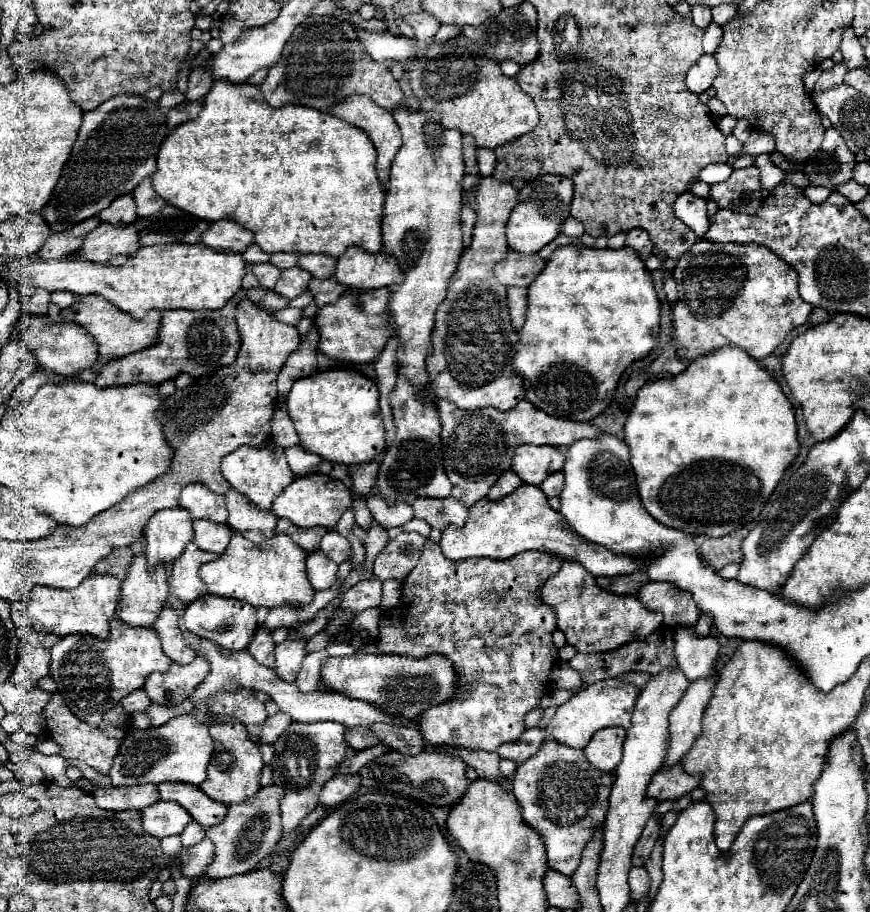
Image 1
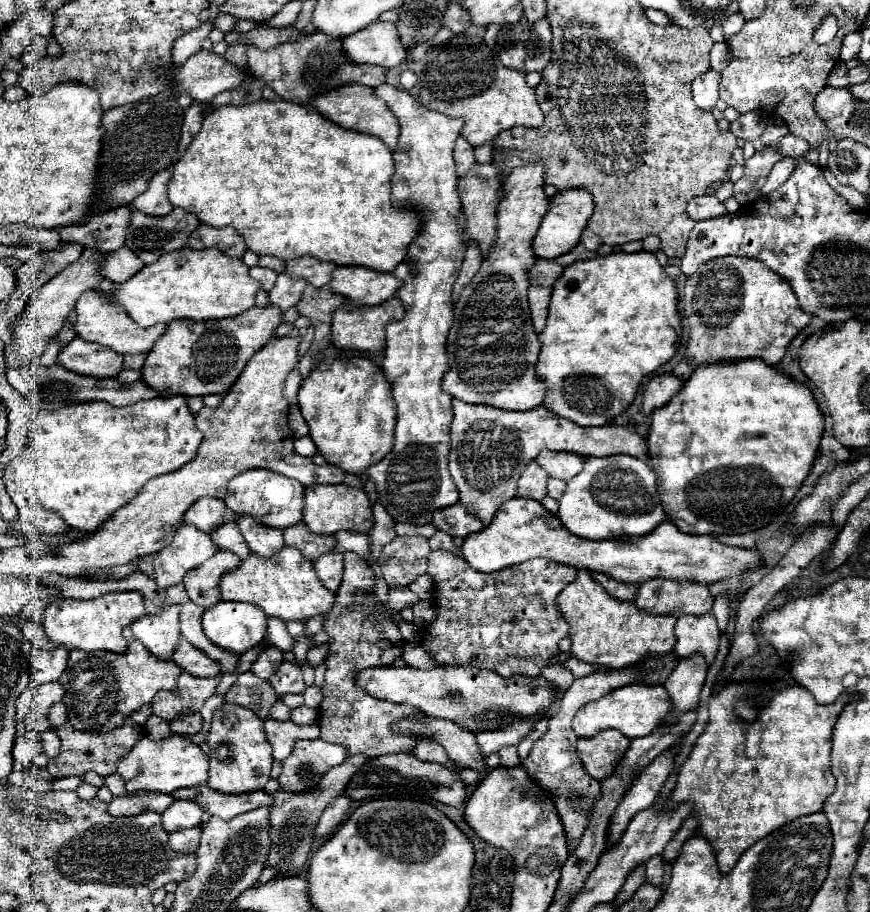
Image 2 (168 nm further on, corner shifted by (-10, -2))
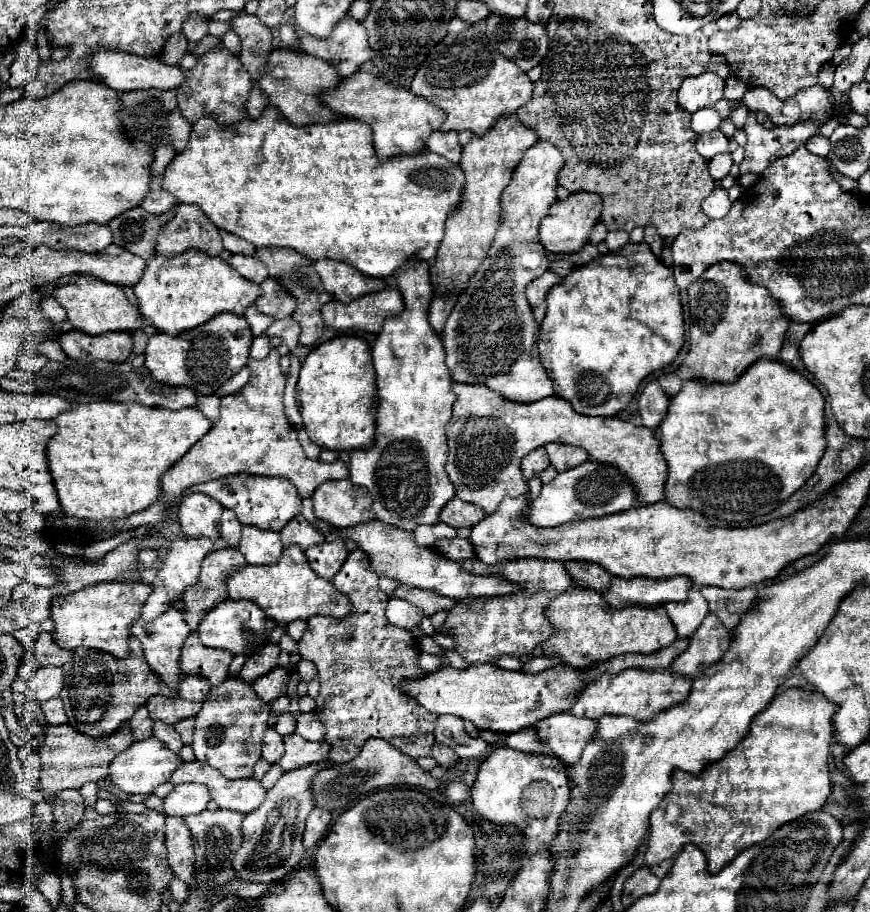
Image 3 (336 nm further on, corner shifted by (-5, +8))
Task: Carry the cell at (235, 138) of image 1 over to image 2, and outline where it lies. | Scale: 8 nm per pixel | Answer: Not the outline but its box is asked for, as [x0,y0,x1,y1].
[168,100,420,272]

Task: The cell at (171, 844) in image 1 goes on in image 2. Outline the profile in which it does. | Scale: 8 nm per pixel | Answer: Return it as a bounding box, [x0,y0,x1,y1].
[170,828,200,852]

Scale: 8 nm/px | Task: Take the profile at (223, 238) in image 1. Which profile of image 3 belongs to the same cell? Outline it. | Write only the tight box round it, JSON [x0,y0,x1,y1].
[155,204,223,258]

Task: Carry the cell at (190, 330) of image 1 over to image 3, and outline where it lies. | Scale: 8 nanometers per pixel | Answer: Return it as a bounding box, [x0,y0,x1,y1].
[145,314,253,396]

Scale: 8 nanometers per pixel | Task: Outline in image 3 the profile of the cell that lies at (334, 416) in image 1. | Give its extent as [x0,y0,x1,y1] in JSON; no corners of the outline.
[297,336,377,450]

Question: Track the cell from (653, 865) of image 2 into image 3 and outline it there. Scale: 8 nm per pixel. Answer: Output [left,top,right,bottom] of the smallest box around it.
[645,688,837,874]

